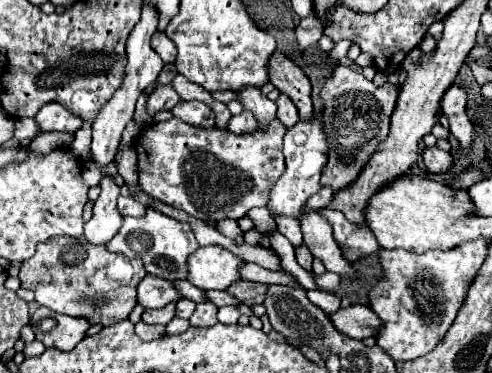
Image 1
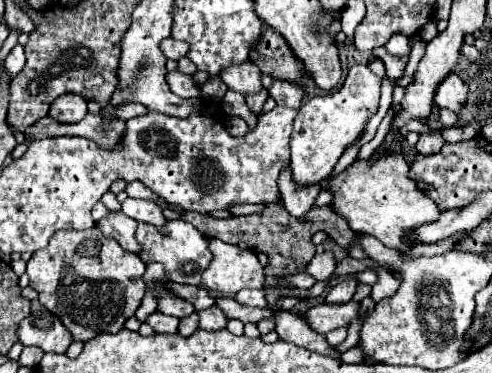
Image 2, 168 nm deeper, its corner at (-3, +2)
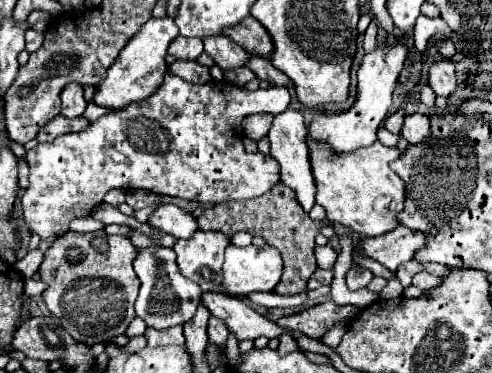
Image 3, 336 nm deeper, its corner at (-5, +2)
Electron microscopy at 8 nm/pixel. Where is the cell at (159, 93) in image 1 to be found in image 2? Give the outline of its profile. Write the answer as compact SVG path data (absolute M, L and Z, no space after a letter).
M171 71L167 73L167 83L171 91L183 99L193 99L201 95L201 87L193 81L193 75L185 75L181 71Z

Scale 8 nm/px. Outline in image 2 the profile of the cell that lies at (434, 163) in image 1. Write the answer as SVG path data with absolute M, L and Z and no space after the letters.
M421 133L419 135L419 141L415 145L415 149L421 153L421 155L433 155L433 153L439 153L439 149L443 147L443 137L441 133Z

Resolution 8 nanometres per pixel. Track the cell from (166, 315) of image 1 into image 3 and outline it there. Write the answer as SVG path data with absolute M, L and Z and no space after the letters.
M147 327L145 337L149 345L183 345L185 343L181 327L173 327L173 329L149 329Z

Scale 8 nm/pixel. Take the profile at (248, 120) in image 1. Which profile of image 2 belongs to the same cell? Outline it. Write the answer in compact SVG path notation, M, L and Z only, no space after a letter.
M263 88L260 92L255 94L244 95L248 107L253 109L253 113L259 113L269 97L268 90Z

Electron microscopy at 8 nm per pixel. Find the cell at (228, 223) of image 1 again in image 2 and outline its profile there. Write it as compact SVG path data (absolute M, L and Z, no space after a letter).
M323 251L323 255L315 255L313 261L307 265L307 271L313 273L313 277L317 281L323 281L323 279L329 279L333 269L335 269L335 257L331 251Z

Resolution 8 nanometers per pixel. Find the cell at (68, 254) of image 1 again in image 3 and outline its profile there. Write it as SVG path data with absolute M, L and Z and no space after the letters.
M103 229L93 233L65 233L53 241L53 245L47 249L45 259L39 267L41 281L47 283L47 289L43 291L43 299L47 303L47 309L61 321L63 329L79 343L95 345L95 343L109 343L113 337L125 333L129 323L135 319L133 303L139 293L139 281L137 273L133 271L133 259L135 249L129 237L121 235L109 235Z

